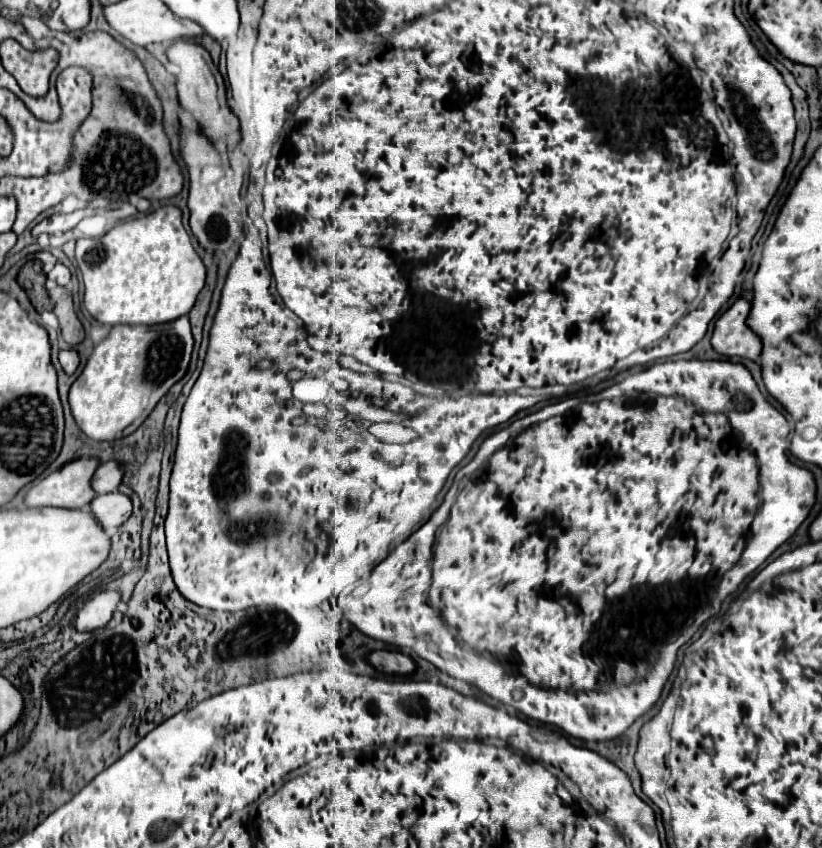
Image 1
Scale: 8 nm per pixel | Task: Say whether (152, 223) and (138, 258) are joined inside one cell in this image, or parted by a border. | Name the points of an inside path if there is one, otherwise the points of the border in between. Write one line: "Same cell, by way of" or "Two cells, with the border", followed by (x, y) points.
Same cell, by way of (144, 241)

